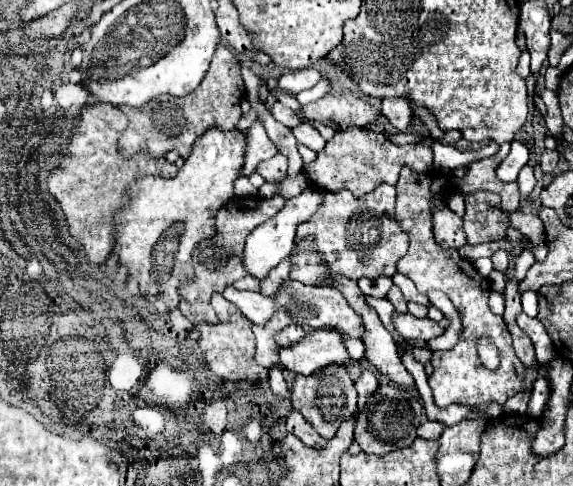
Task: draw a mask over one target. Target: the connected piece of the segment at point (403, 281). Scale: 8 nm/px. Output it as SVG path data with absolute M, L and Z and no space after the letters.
M396 273L396 275L392 277L392 281L394 281L394 285L398 285L398 287L400 287L400 291L404 293L404 299L406 299L406 301L414 301L414 303L428 305L428 297L426 297L426 295L422 295L422 293L418 293L416 285L414 285L406 275Z

